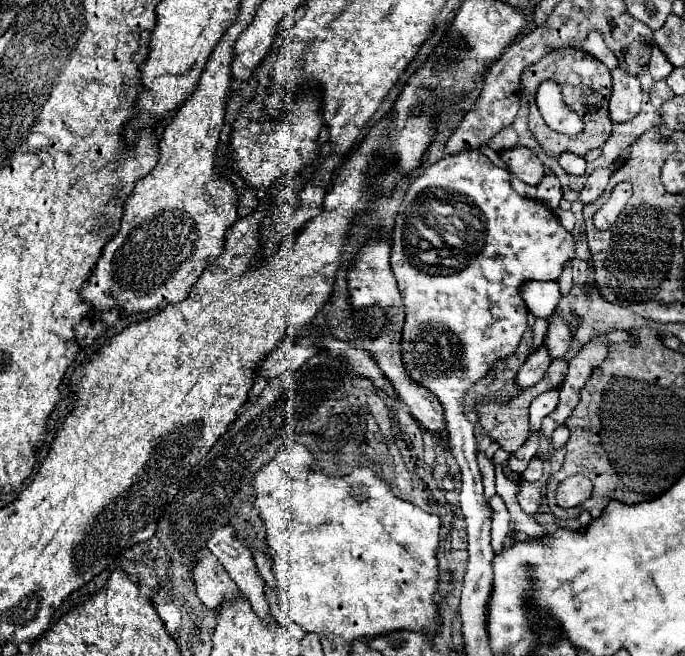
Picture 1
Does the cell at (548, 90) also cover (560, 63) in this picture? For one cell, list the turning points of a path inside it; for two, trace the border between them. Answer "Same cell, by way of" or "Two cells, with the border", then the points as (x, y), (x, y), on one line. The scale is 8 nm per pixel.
Two cells, with the border (579, 116), (565, 103), (561, 86), (559, 85), (559, 82), (557, 80), (547, 79), (546, 81), (543, 81), (541, 84), (538, 84), (534, 96)

